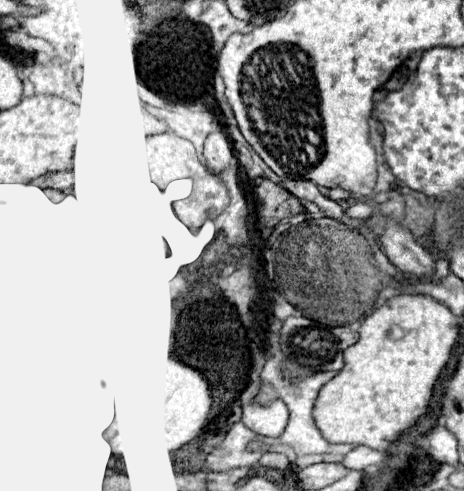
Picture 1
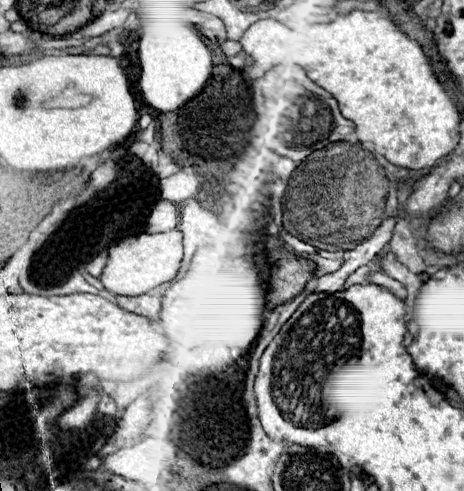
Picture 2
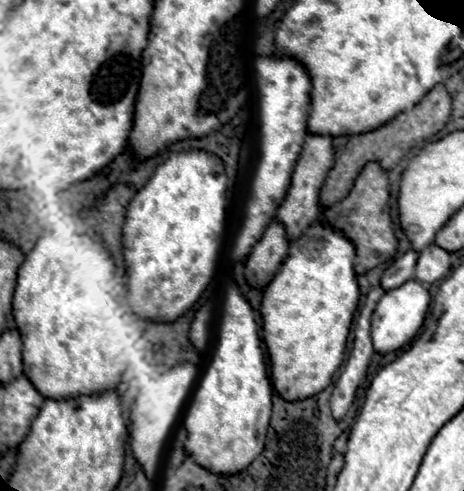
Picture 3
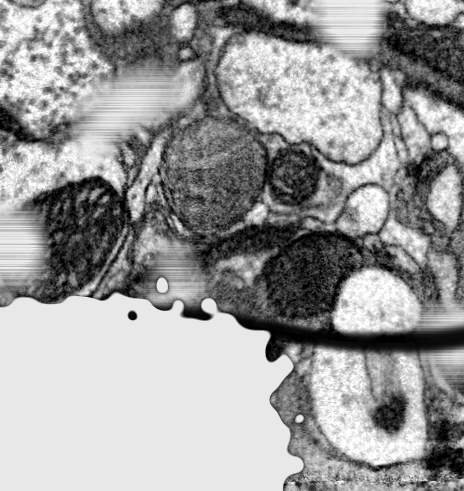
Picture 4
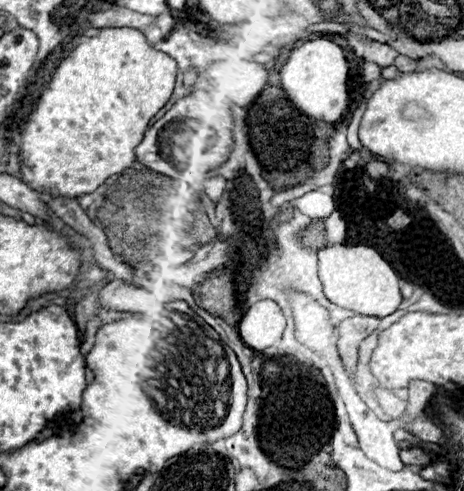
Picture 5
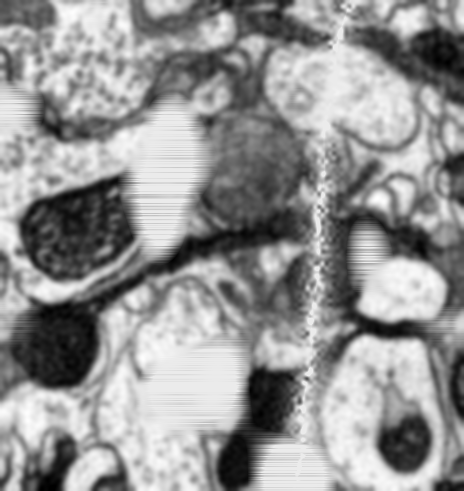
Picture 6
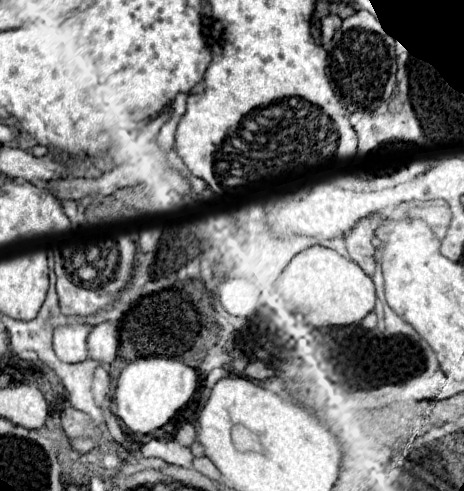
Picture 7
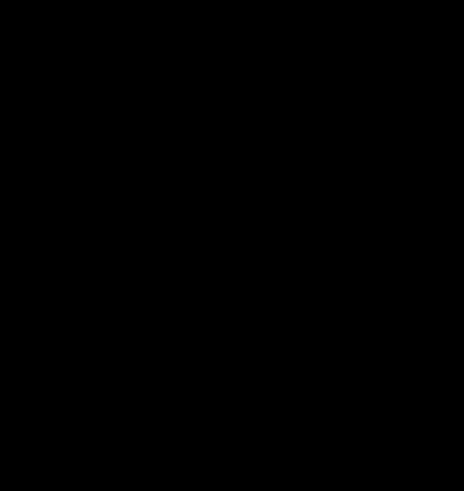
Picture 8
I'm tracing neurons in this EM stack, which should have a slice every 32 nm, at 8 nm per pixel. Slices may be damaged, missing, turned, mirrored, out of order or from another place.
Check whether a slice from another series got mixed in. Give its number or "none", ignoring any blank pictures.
3

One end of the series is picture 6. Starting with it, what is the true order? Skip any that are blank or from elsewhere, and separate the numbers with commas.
6, 1, 4, 2, 7, 5

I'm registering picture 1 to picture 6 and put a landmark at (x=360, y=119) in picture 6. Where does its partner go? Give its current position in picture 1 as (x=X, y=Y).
(x=350, y=387)

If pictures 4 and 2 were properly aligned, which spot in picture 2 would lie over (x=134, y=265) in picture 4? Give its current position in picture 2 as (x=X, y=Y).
(x=280, y=298)

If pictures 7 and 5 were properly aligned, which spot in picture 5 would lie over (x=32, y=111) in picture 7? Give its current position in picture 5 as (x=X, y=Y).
(x=1, y=239)

